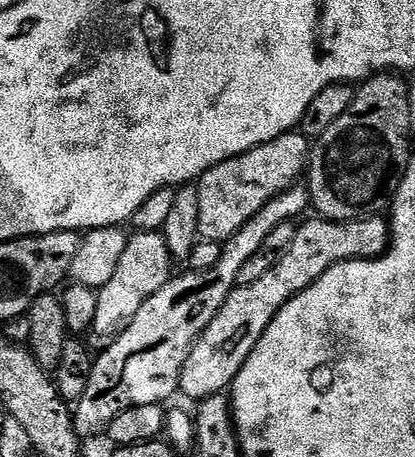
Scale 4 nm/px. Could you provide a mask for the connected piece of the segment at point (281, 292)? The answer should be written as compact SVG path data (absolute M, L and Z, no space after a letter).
M382 216L368 218L364 222L353 224L335 224L325 220L313 221L303 221L301 223L303 226L299 225L295 229L294 239L286 250L286 255L271 270L264 272L264 276L260 276L260 280L256 280L256 284L248 284L230 291L226 302L216 312L216 316L208 324L208 328L204 328L201 336L194 341L194 346L190 350L190 355L178 381L183 395L186 393L188 397L194 398L193 400L201 400L229 391L230 387L234 385L234 377L238 375L243 364L248 361L248 351L256 348L256 344L260 340L260 336L264 336L268 324L272 324L274 317L296 295L304 292L316 280L320 280L320 276L324 276L324 272L328 272L339 262L380 258L390 245L390 227L387 219Z

